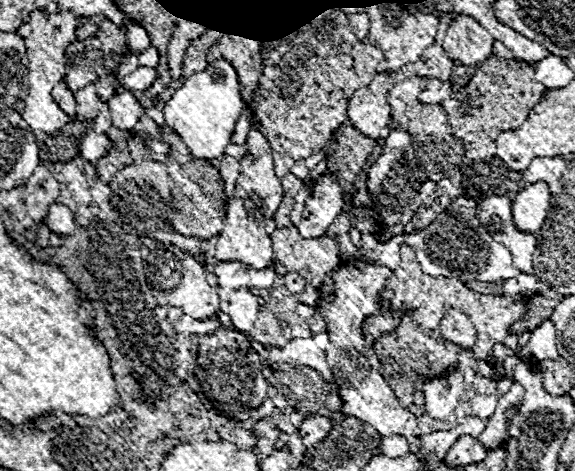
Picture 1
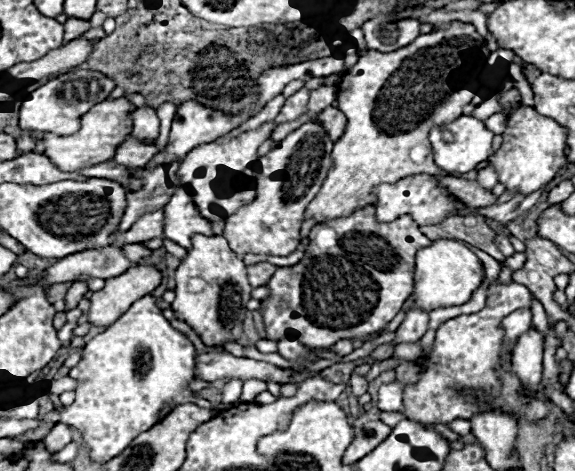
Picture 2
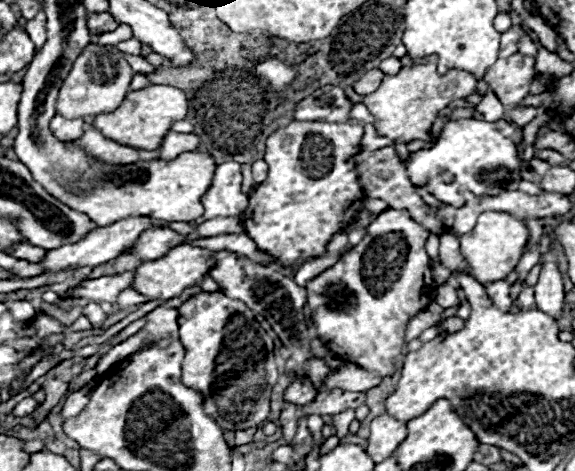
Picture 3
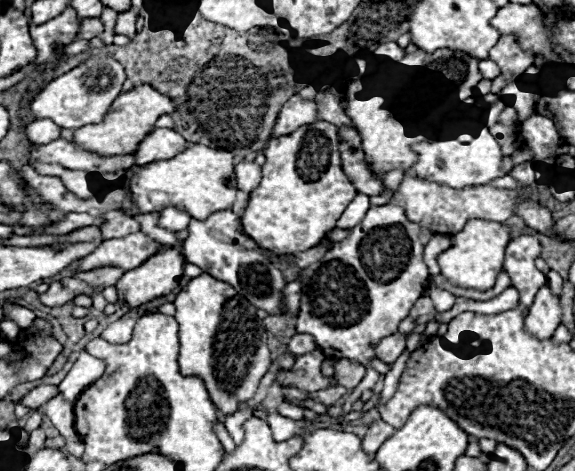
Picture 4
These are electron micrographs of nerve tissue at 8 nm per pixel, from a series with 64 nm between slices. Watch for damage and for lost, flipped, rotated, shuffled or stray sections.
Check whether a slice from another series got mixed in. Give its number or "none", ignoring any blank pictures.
1

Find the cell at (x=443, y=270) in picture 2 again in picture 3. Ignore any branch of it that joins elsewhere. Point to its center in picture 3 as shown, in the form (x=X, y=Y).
(x=494, y=249)

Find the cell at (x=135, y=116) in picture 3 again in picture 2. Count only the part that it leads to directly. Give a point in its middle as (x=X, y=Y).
(x=104, y=129)

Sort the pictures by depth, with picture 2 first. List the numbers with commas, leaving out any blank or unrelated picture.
2, 4, 3

